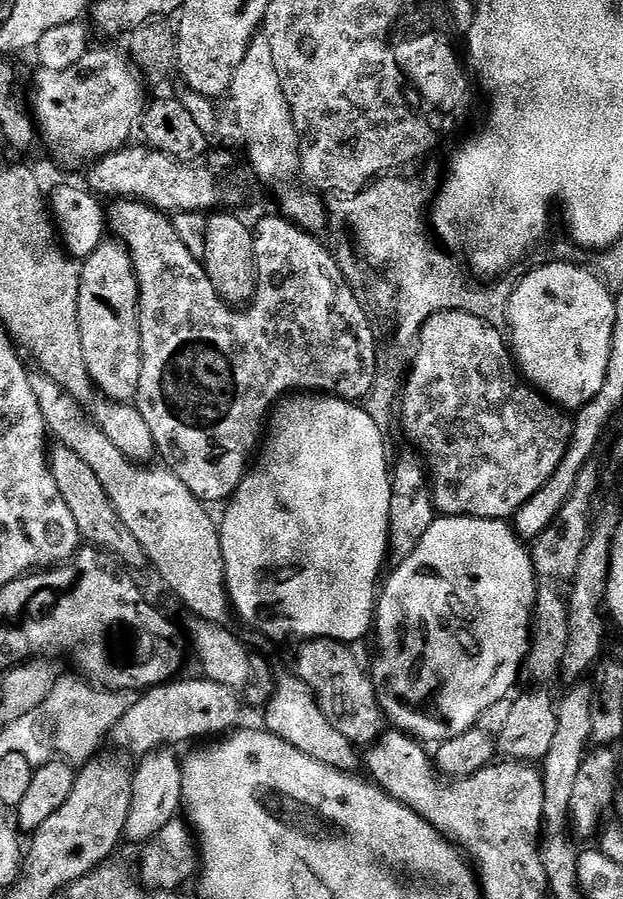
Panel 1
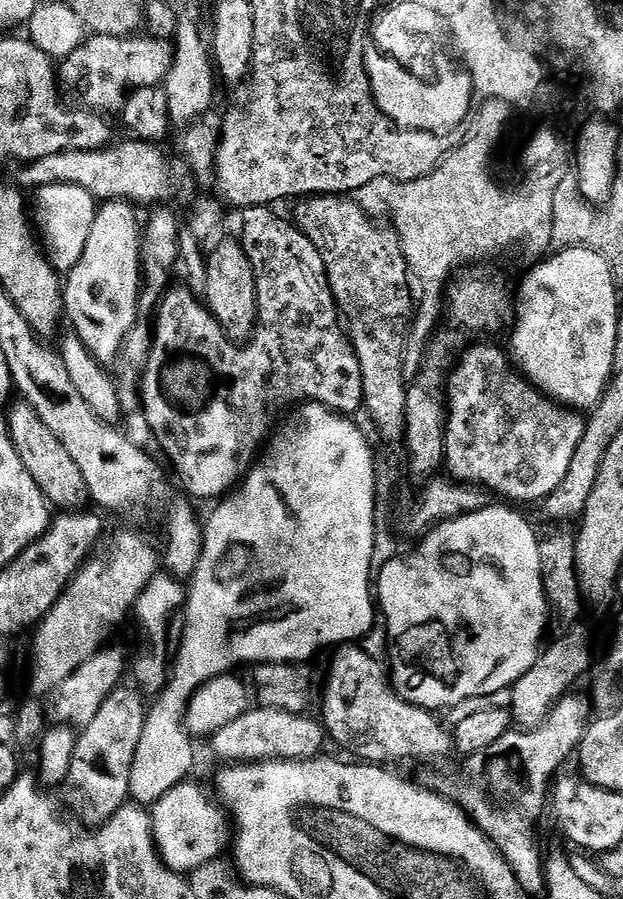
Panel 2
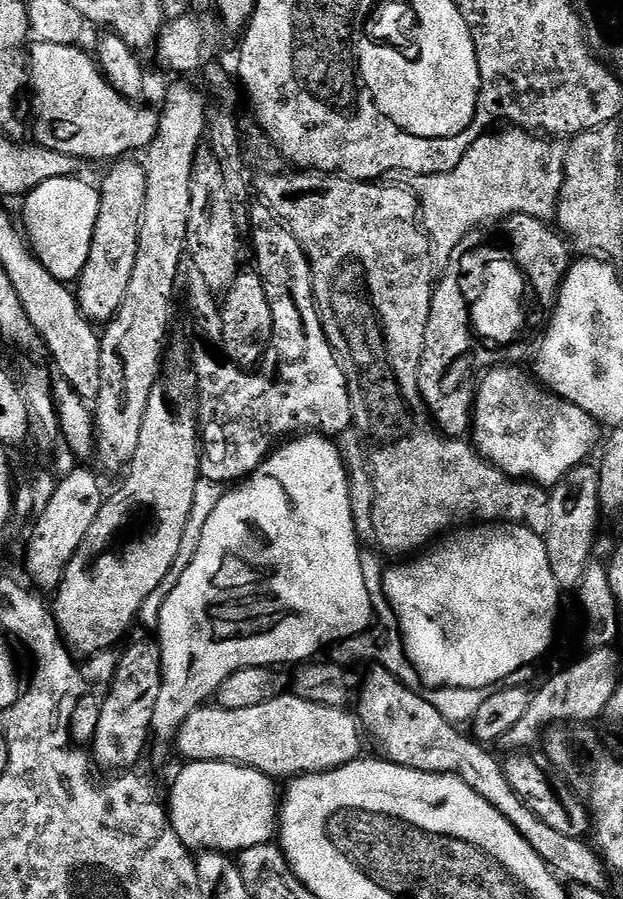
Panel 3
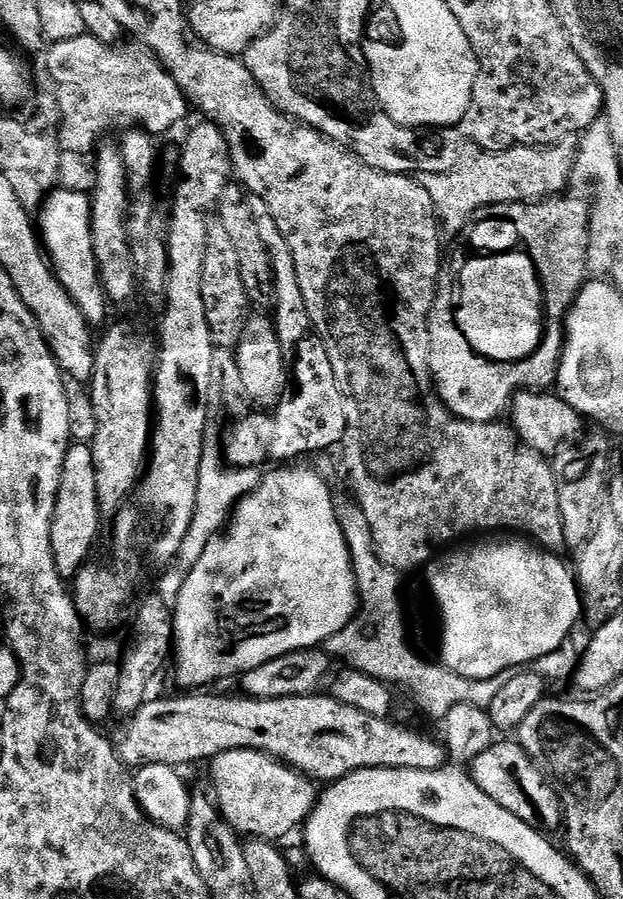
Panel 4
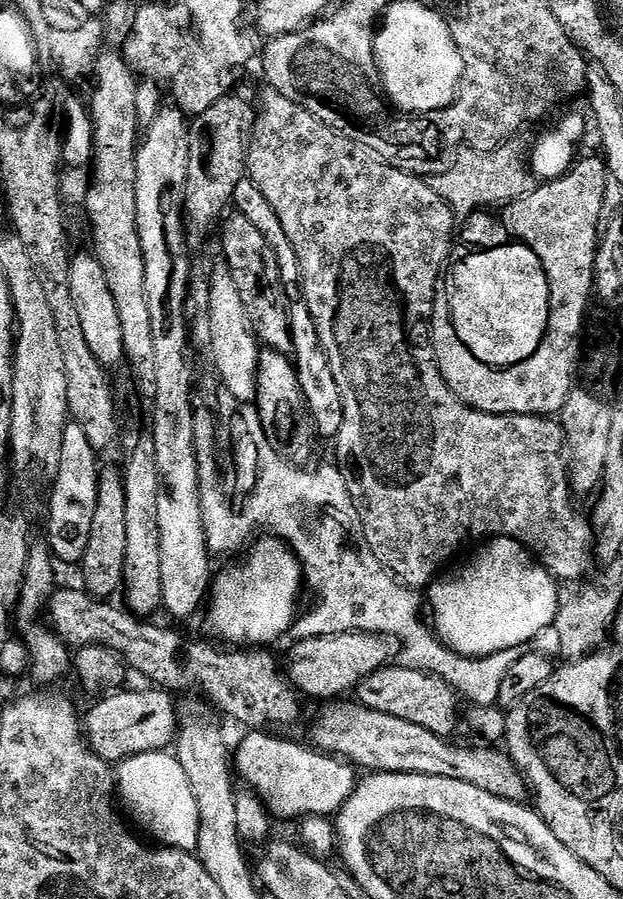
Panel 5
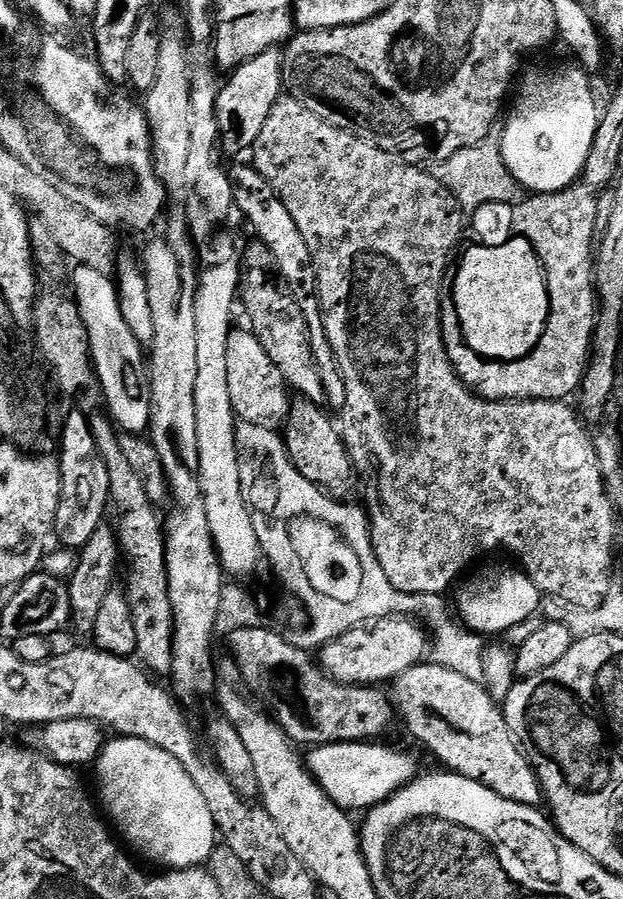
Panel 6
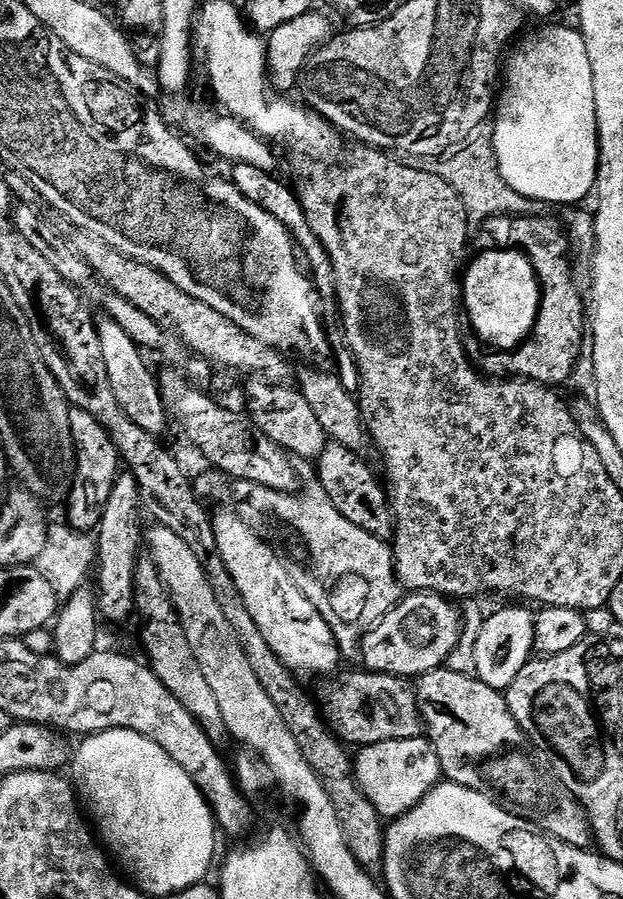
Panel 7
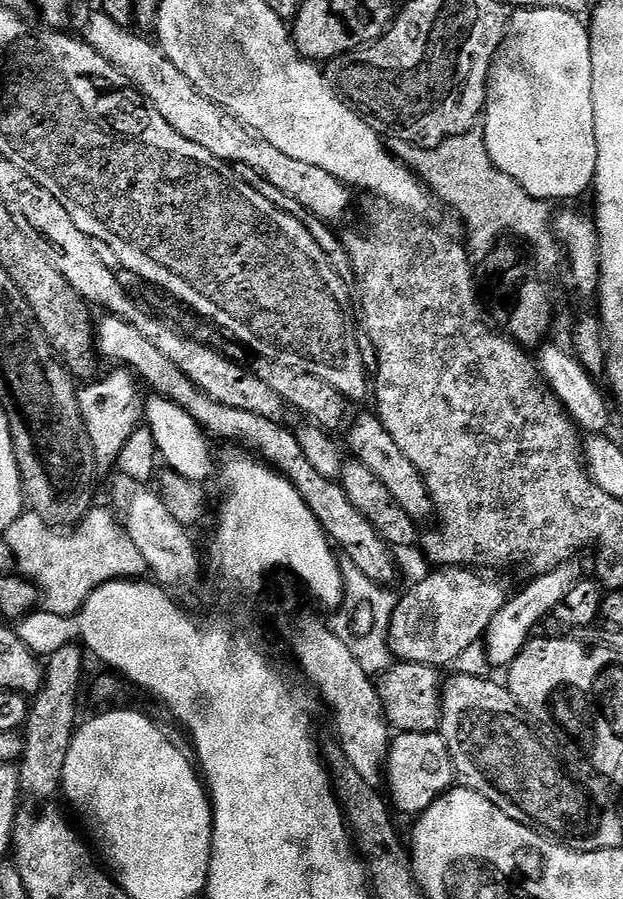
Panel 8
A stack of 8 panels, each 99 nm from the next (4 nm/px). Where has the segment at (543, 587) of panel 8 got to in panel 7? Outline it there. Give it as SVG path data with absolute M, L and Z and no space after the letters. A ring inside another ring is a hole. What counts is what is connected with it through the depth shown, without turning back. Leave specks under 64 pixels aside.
M506 606L494 614L489 613L479 631L477 645L475 646L475 676L491 689L506 692L518 674L522 672L535 651L536 622L535 613L522 606Z

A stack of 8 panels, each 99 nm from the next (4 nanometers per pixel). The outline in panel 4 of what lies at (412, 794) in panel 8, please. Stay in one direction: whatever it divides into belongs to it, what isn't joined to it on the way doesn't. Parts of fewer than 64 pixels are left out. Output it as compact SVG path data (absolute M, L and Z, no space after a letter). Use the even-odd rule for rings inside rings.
M226 750L211 761L211 795L228 825L244 838L280 842L283 836L299 829L307 821L318 799L318 788L309 777L289 768L282 760L246 750Z

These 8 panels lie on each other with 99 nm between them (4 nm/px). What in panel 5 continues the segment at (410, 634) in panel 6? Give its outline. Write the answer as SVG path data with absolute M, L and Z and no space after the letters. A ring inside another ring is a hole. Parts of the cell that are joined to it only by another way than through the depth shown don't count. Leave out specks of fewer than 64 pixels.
M346 632L332 637L306 637L297 639L286 660L286 675L305 697L314 696L323 702L332 702L355 693L366 678L385 667L389 641L372 632Z

